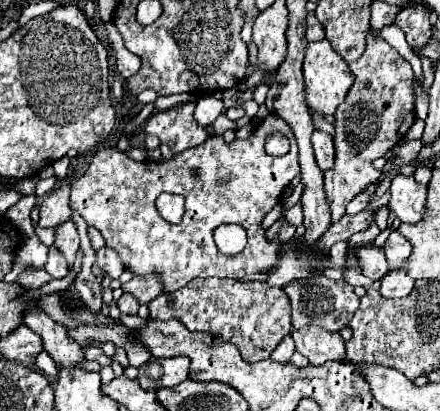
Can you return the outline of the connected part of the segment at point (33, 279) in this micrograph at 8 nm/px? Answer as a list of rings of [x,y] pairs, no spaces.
[[[26,268],[20,276],[18,276],[18,284],[22,284],[24,288],[32,290],[32,288],[40,288],[44,284],[48,284],[52,280],[52,276],[46,270],[36,270],[36,268]]]

